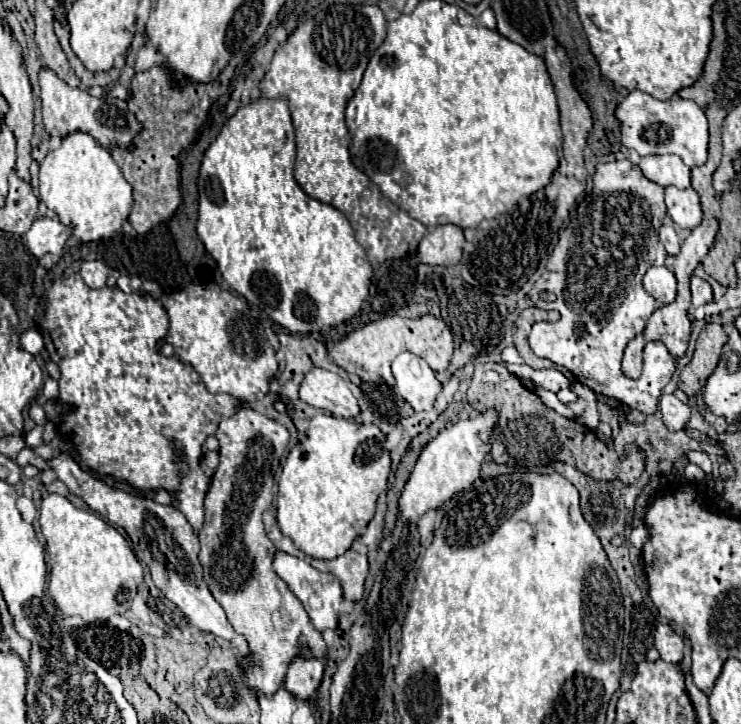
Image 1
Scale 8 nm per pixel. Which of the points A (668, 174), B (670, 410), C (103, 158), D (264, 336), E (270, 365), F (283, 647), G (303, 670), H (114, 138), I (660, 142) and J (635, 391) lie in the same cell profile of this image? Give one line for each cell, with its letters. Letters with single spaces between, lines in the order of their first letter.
A
B
C
D E
F
G
H
I
J

